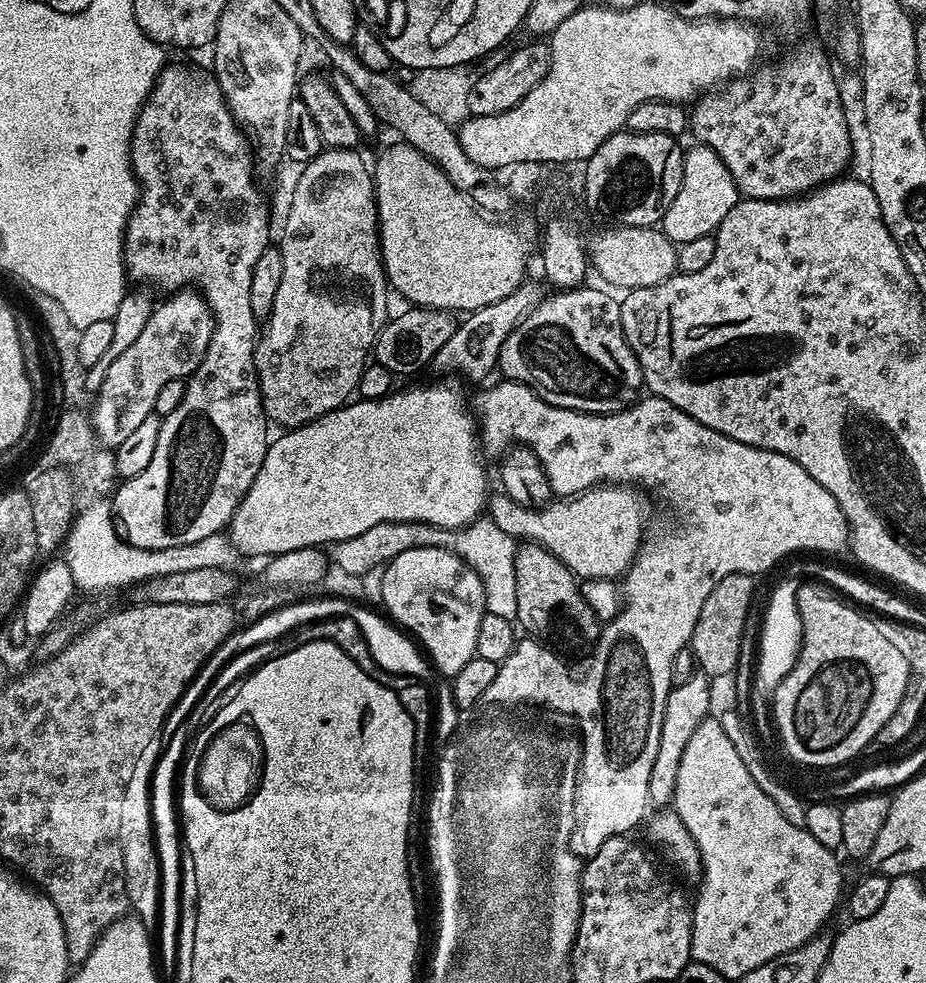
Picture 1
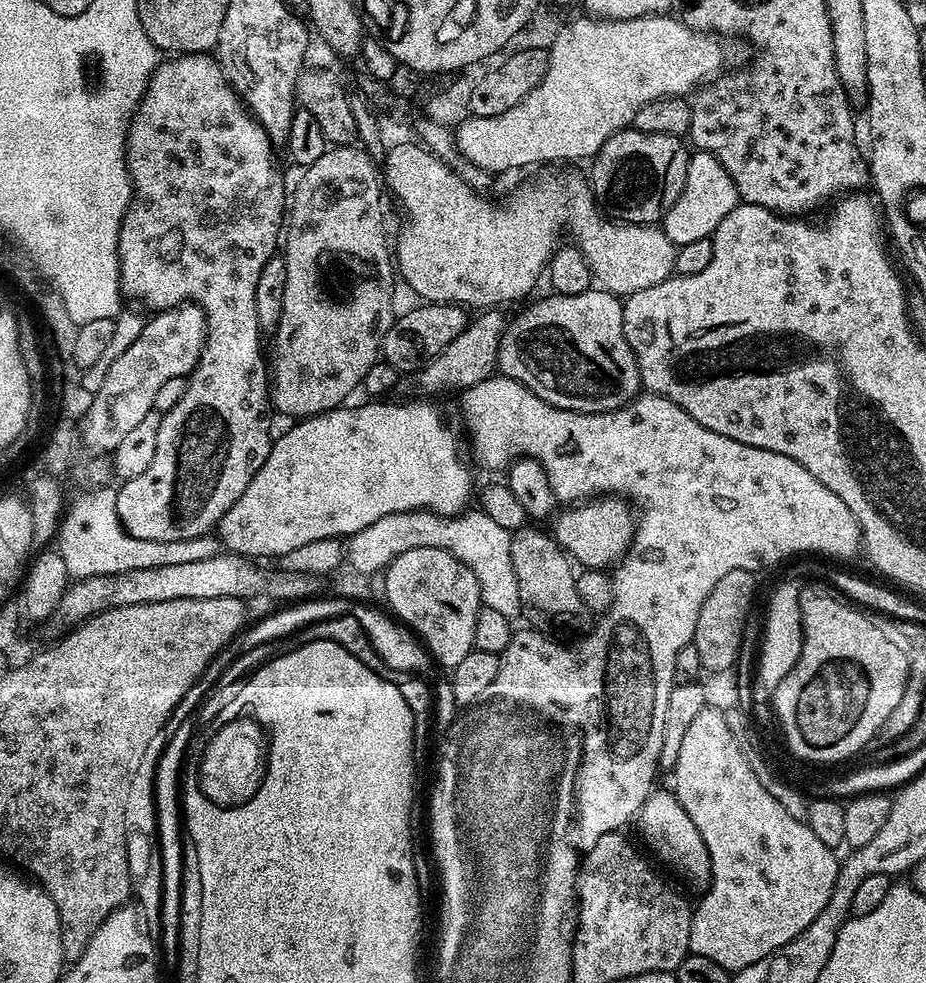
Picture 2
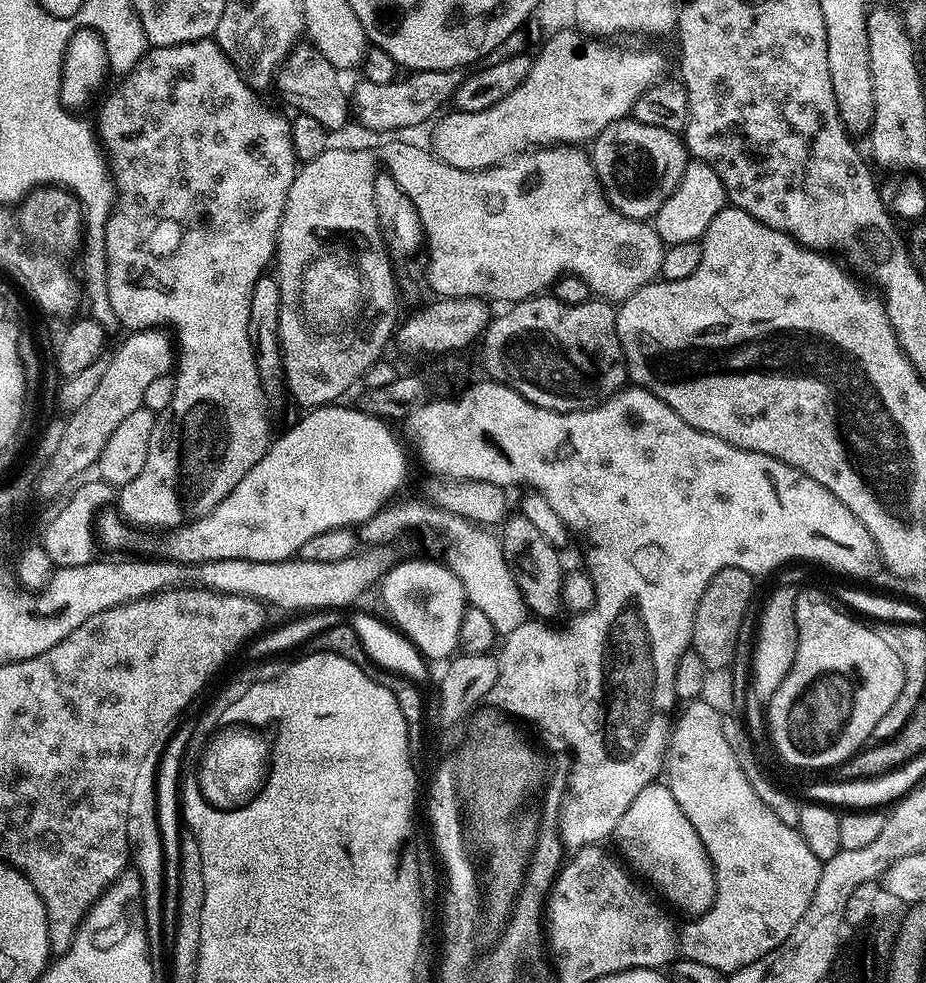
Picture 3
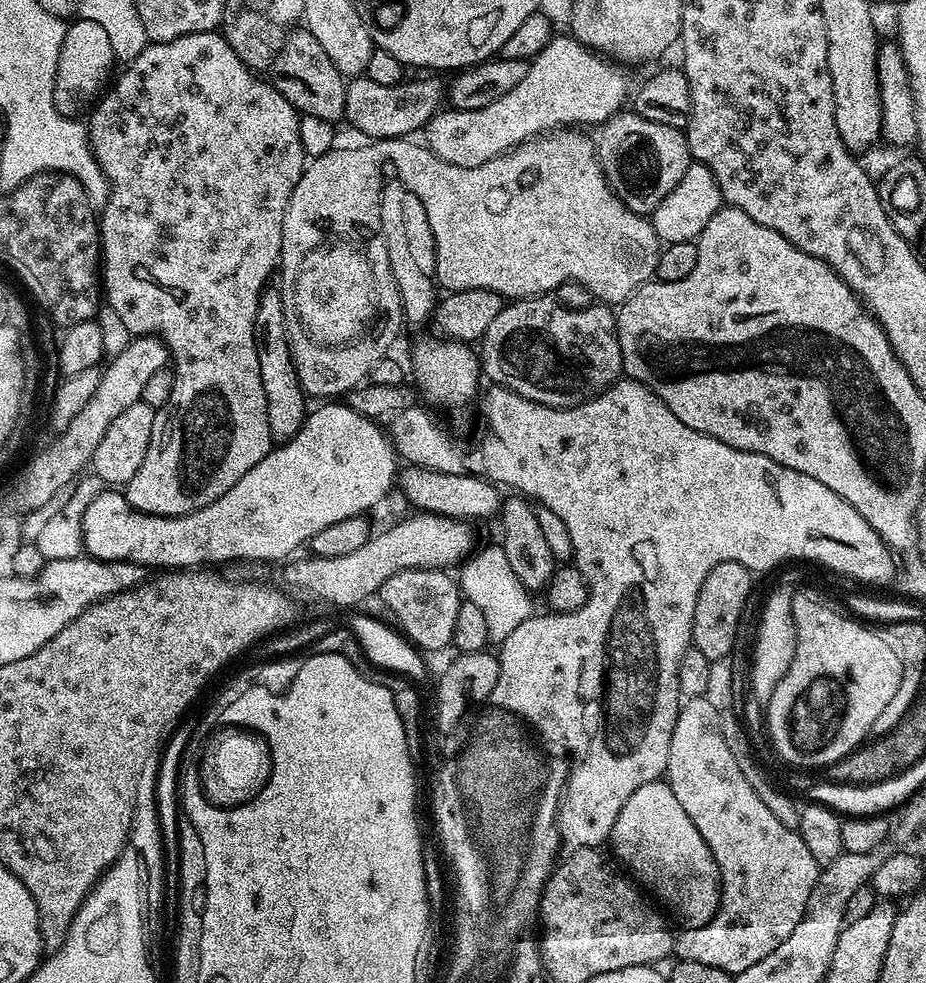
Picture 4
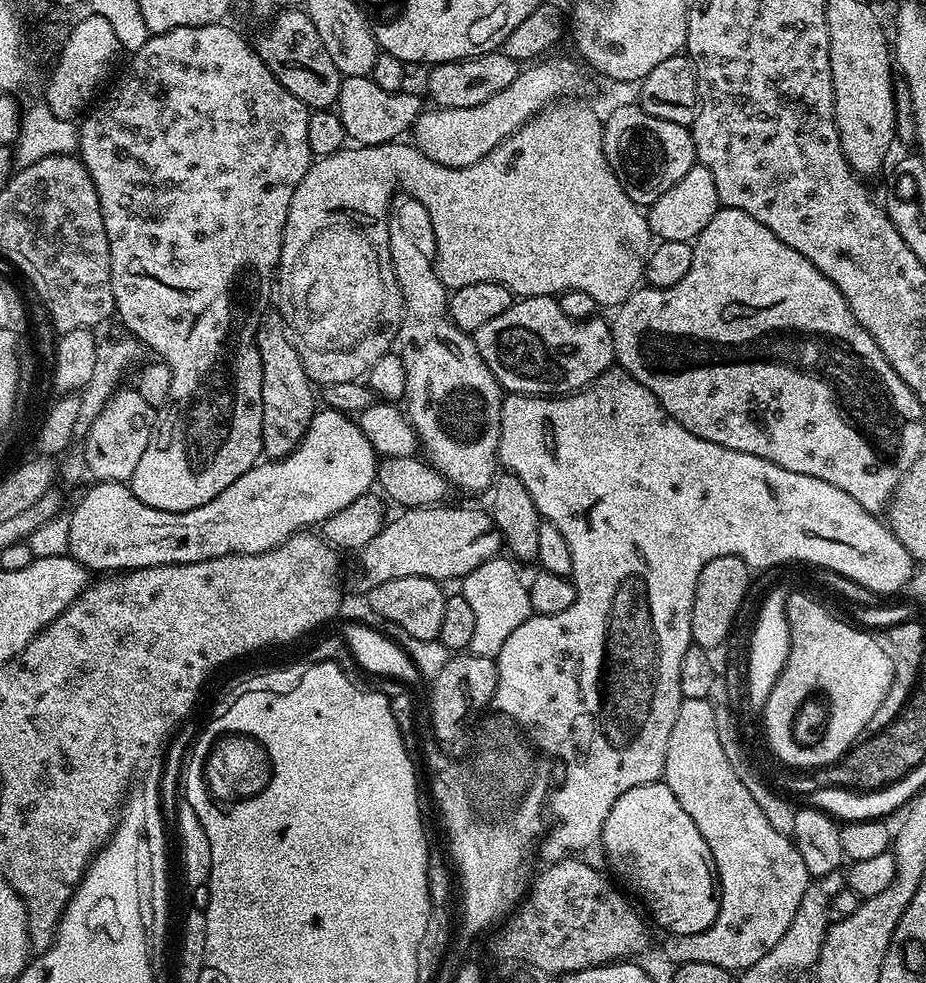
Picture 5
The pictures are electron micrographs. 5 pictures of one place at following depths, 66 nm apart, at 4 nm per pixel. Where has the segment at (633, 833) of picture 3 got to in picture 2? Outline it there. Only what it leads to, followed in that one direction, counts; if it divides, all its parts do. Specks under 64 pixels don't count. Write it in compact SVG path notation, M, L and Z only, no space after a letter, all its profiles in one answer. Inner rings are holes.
M653 791L640 808L639 820L640 832L648 843L647 851L653 857L656 855L666 867L673 868L682 879L689 880L692 884L707 885L711 881L712 863L708 857L706 844L702 842L702 836L698 834L694 822L690 822L690 816L682 810L675 791Z

